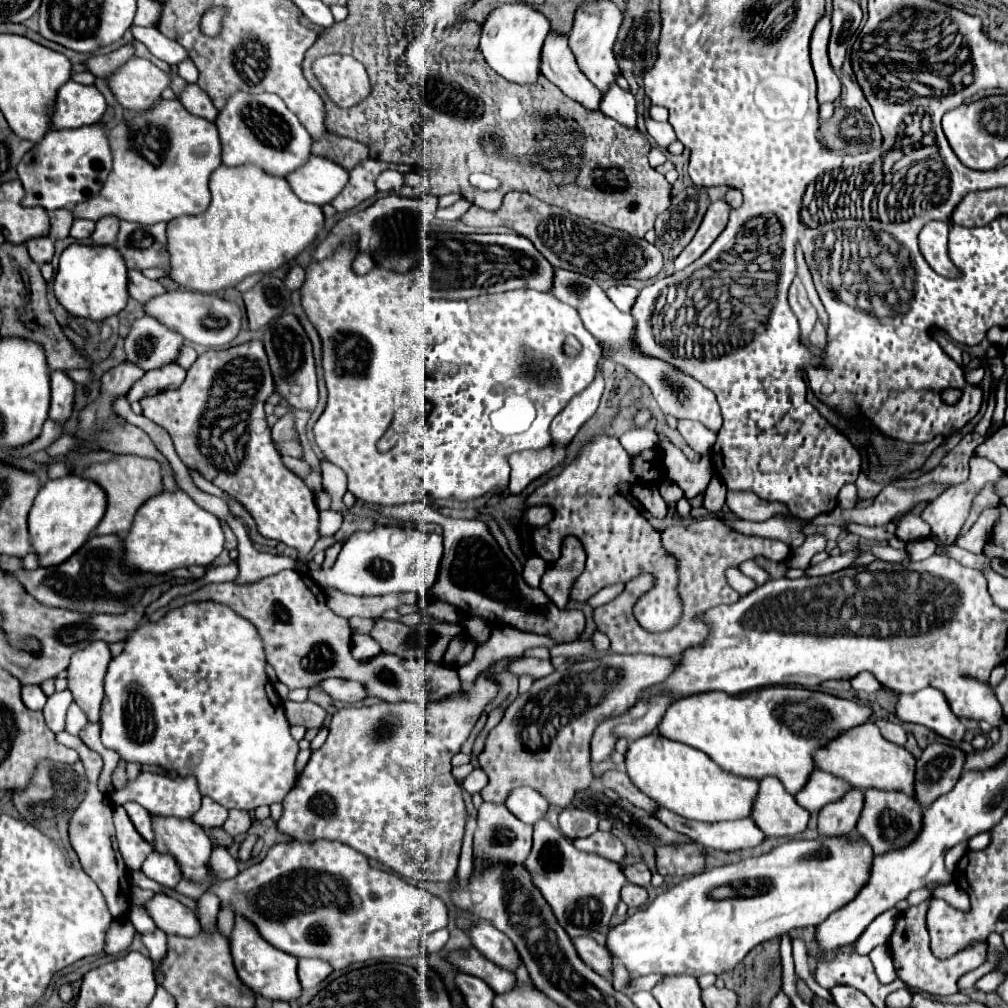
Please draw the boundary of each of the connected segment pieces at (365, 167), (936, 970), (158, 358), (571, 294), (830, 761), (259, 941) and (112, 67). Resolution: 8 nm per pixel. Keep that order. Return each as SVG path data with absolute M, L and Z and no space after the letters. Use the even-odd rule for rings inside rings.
M366 160L360 166L356 166L350 172L348 186L330 202L338 212L348 212L356 208L360 202L372 198L376 190L376 176L382 174L384 170L402 170L402 172L412 172L412 166L406 164L390 164L390 162L380 162L380 160Z
M924 900L922 904L908 906L902 914L898 914L894 932L888 940L888 950L890 950L896 974L902 982L906 982L908 986L920 988L924 992L930 992L930 994L950 996L950 994L956 994L956 978L970 972L972 968L978 968L980 964L988 960L988 944L972 942L972 946L966 946L964 950L960 950L960 954L952 958L946 958L946 960L936 958L930 950L930 938L928 938L928 928L926 928L928 906L930 906L930 900Z
M140 318L132 324L126 336L126 358L136 362L142 370L152 370L176 362L184 338L176 330L168 330L156 318Z
M556 270L552 294L560 302L574 306L578 310L586 330L602 346L604 360L614 360L614 362L626 366L632 374L636 374L652 390L654 398L656 398L656 402L664 414L674 416L674 418L698 420L714 432L720 430L722 414L720 414L720 406L716 402L716 396L708 388L704 388L700 382L696 382L692 376L676 370L674 366L670 366L668 362L664 362L660 358L652 358L652 356L644 354L636 346L636 320L632 318L632 314L622 314L612 304L612 300L606 296L606 292L592 278L576 274L576 272L568 272L568 270Z
M866 722L844 732L840 738L830 742L826 748L818 750L814 756L816 768L826 770L838 778L844 778L852 786L866 790L896 790L904 792L914 798L914 772L916 772L916 758L904 748L894 742L888 742L874 722Z
M236 918L230 948L232 948L232 958L234 958L238 978L250 990L254 990L254 994L260 994L260 996L264 996L264 998L268 998L272 1002L274 1000L292 1002L292 1000L298 1000L302 996L302 986L300 986L298 974L296 974L298 960L294 956L286 954L286 952L280 952L280 950L272 948L258 934L258 930L254 930L254 926L248 924L244 918Z
M128 42L110 54L100 54L100 56L88 58L86 66L90 68L90 72L94 76L112 76L124 62L128 62L134 56L136 56L134 42Z

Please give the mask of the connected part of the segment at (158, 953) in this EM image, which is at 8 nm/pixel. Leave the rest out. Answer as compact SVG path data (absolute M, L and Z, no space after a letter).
M162 930L150 932L150 934L142 934L142 942L150 952L150 958L154 960L154 976L156 982L162 984L164 982L164 972L162 972L162 964L164 964L164 956L168 954L168 936Z

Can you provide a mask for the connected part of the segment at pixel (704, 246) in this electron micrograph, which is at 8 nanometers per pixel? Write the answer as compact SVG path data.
M724 200L712 202L708 206L708 212L704 214L704 220L702 220L694 240L676 258L676 270L684 270L686 266L690 266L694 260L698 260L712 246L712 242L726 228L728 216L730 216L730 206Z

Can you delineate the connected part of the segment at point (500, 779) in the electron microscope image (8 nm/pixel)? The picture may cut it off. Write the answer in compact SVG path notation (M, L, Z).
M612 654L608 660L582 660L576 662L570 670L556 670L556 674L534 680L532 688L526 694L518 694L518 698L504 710L502 720L490 730L486 746L478 756L480 768L488 774L488 786L480 792L484 802L504 804L514 788L530 786L544 794L552 806L570 806L576 798L576 792L588 790L594 780L590 766L590 738L596 726L608 718L618 718L624 714L624 710L630 710L646 686L666 680L674 662L676 658Z

